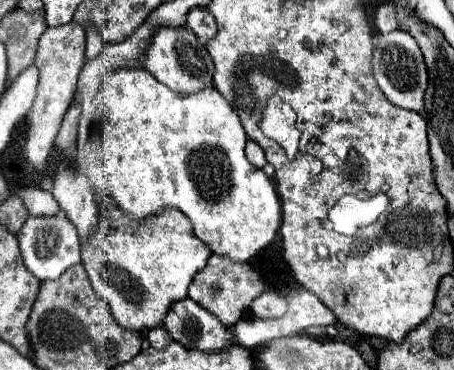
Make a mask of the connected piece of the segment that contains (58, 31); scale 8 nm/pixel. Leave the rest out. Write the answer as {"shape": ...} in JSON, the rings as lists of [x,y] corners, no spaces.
{"shape":[[[77,23],[47,27],[39,39],[35,65],[39,69],[39,85],[37,85],[37,97],[35,97],[29,117],[27,117],[29,129],[27,129],[27,137],[23,143],[23,157],[25,157],[27,165],[35,173],[39,173],[45,169],[45,165],[51,157],[53,141],[61,127],[63,115],[77,91],[77,77],[81,73],[81,67],[85,65],[85,31],[83,31],[83,27]]]}

